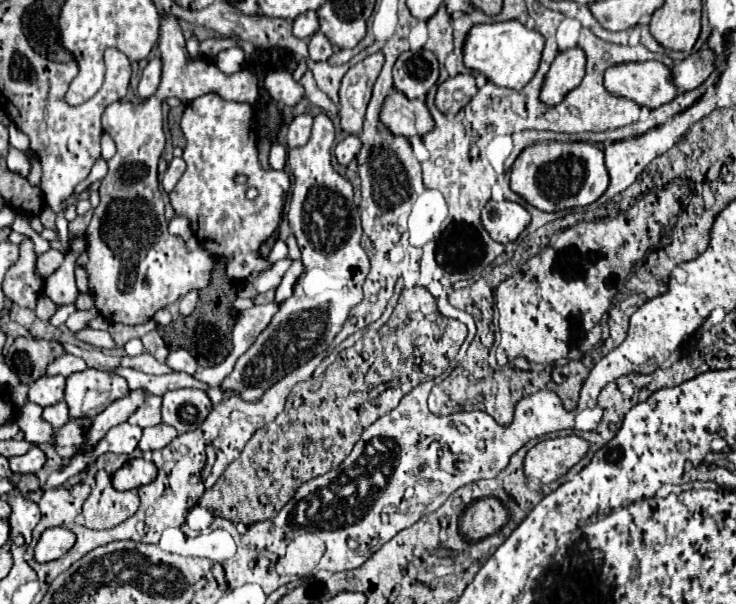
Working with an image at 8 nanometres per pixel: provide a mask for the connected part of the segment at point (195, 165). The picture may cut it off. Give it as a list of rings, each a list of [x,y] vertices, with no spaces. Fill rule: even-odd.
[[[204,94],[186,106],[186,112],[182,116],[182,132],[188,140],[188,146],[184,148],[184,160],[188,168],[178,180],[174,192],[170,194],[170,202],[176,212],[188,216],[194,236],[208,252],[212,252],[214,256],[232,256],[232,260],[228,260],[228,266],[226,266],[228,278],[250,280],[258,272],[270,266],[264,258],[258,256],[258,248],[280,224],[284,199],[290,188],[288,174],[284,170],[262,170],[260,168],[258,150],[256,150],[256,114],[250,104],[230,102],[230,100],[220,98],[218,94]],[[238,172],[248,176],[248,182],[242,186],[236,186],[232,182],[232,176]],[[248,188],[256,188],[258,198],[248,200],[246,198]]]

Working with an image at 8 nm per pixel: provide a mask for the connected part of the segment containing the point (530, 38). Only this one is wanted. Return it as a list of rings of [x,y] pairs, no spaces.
[[[518,20],[476,24],[468,30],[468,36],[462,46],[464,66],[484,74],[492,84],[502,88],[520,90],[534,76],[540,56],[544,50],[544,36],[538,30],[530,30]]]

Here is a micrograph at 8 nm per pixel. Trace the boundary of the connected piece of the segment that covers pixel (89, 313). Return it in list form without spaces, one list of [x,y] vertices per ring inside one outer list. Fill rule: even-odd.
[[[96,307],[91,308],[90,310],[81,311],[77,310],[71,314],[71,330],[77,332],[84,327],[92,319],[100,315]]]

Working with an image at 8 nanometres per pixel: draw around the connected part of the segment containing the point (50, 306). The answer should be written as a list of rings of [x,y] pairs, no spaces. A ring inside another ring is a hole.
[[[40,298],[38,300],[38,306],[36,306],[36,316],[40,318],[40,320],[50,320],[52,318],[52,314],[58,310],[58,306],[52,302],[52,300],[48,300],[48,298]]]

